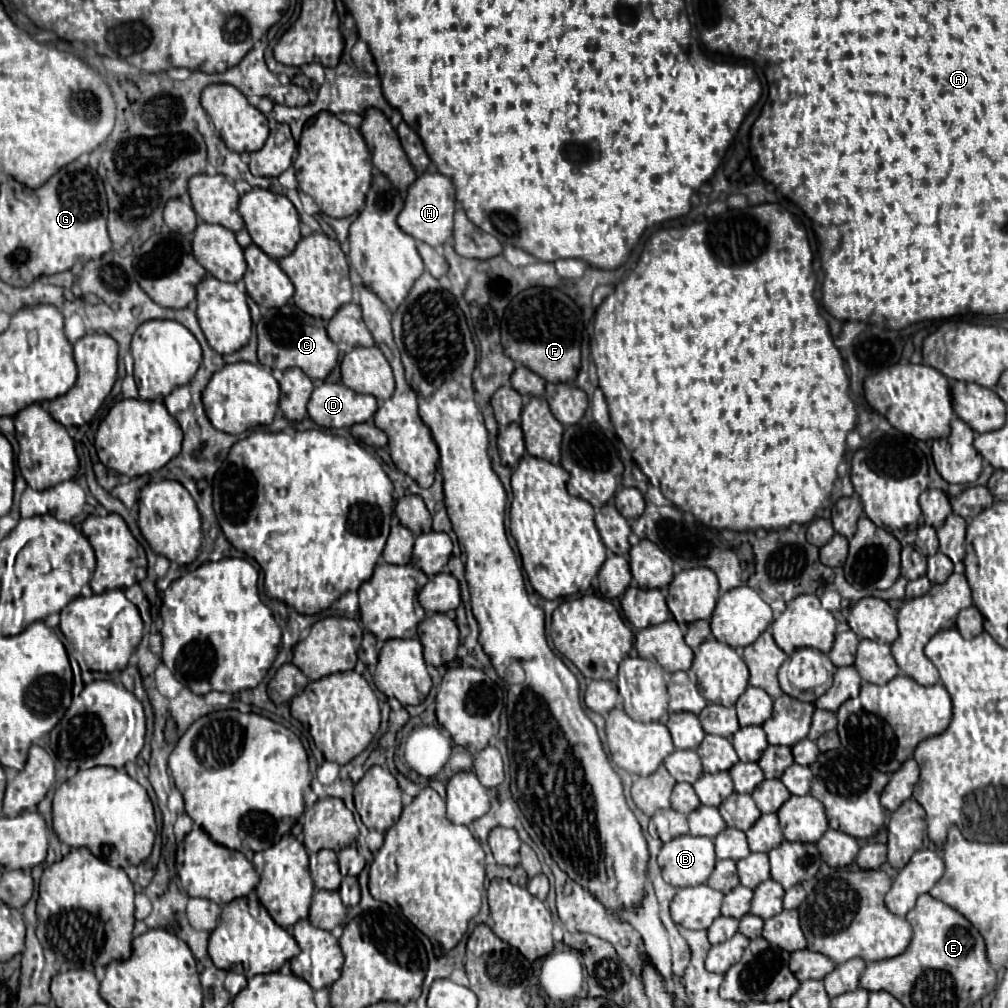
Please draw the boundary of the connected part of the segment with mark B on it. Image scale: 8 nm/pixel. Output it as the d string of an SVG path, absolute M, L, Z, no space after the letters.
M678 836L666 842L658 854L664 880L676 888L704 884L714 862L714 842L708 836Z

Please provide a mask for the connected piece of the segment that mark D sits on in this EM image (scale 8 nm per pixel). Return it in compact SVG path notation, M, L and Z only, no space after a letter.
M324 382L314 388L308 402L310 418L324 428L342 428L366 422L374 416L378 404L370 394L358 394L344 384Z

